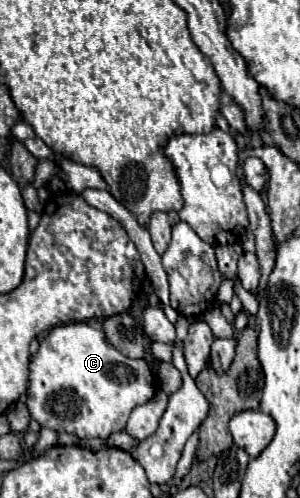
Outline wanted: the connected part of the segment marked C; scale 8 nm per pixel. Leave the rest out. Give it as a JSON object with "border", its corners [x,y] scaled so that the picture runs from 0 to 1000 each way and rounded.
{"border":[[[293,647],[207,651],[167,663],[140,683],[127,711],[100,727],[100,779],[93,779],[93,819],[107,839],[187,867],[233,867],[260,880],[340,880],[353,884],[373,867],[407,867],[433,827],[487,811],[520,791],[520,759],[480,723],[447,723],[393,707],[347,675],[340,659]]]}

